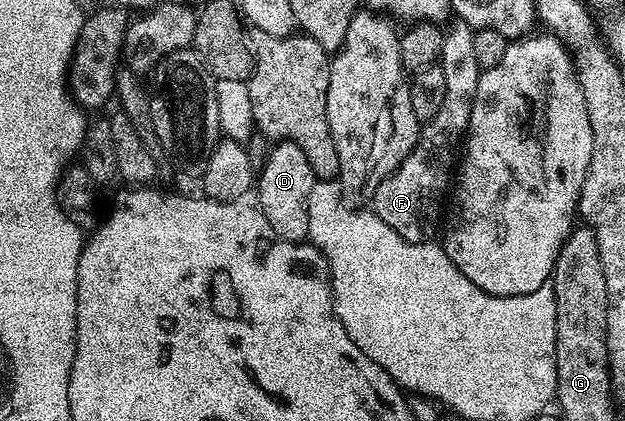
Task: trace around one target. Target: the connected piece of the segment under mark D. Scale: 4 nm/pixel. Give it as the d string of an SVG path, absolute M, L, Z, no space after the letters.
M289 140L271 145L264 165L259 165L255 177L256 200L260 212L284 240L300 242L308 235L308 195L314 183L314 173L304 151Z

